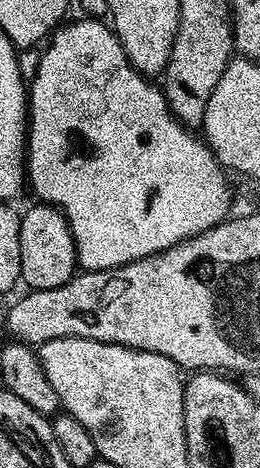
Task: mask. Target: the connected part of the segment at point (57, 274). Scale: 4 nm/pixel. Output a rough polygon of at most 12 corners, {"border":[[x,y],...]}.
{"border":[[22,213],[20,267],[31,290],[75,276],[78,252],[63,213]]}

